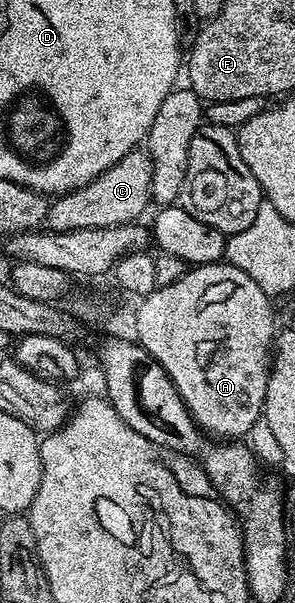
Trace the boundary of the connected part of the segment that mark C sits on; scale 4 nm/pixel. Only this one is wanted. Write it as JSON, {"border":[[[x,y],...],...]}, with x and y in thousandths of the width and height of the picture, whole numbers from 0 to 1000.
{"border":[[[461,249],[424,255],[325,299],[244,318],[190,323],[159,348],[156,376],[176,385],[231,385],[251,378],[366,378],[441,371],[475,363],[512,328],[512,264],[495,250]]]}

